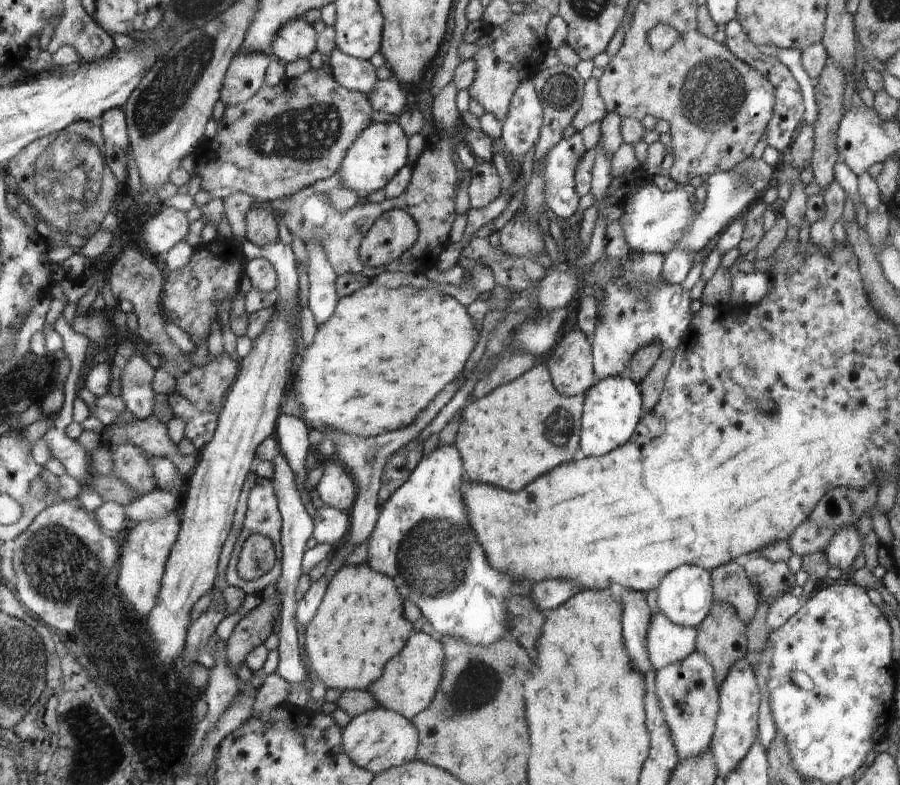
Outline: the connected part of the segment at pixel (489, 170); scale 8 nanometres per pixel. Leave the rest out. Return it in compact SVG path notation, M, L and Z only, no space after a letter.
M484 161L470 171L469 203L472 209L480 210L501 195L501 178L492 162Z

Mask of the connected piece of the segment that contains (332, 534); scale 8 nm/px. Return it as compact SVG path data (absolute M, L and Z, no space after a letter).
M332 507L317 510L312 532L312 537L316 538L317 543L327 542L331 546L336 546L344 538L346 530L348 530L348 516L345 513Z

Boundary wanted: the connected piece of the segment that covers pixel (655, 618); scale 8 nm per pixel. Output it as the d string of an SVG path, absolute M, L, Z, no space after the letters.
M662 612L651 614L646 631L645 647L651 666L663 669L669 664L685 659L696 650L698 630L696 628L677 625Z

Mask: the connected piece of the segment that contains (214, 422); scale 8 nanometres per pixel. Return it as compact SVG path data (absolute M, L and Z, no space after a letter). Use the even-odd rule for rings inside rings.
M182 393L170 395L170 404L174 416L181 417L186 422L186 437L198 450L203 451L216 436L220 414L201 411Z

